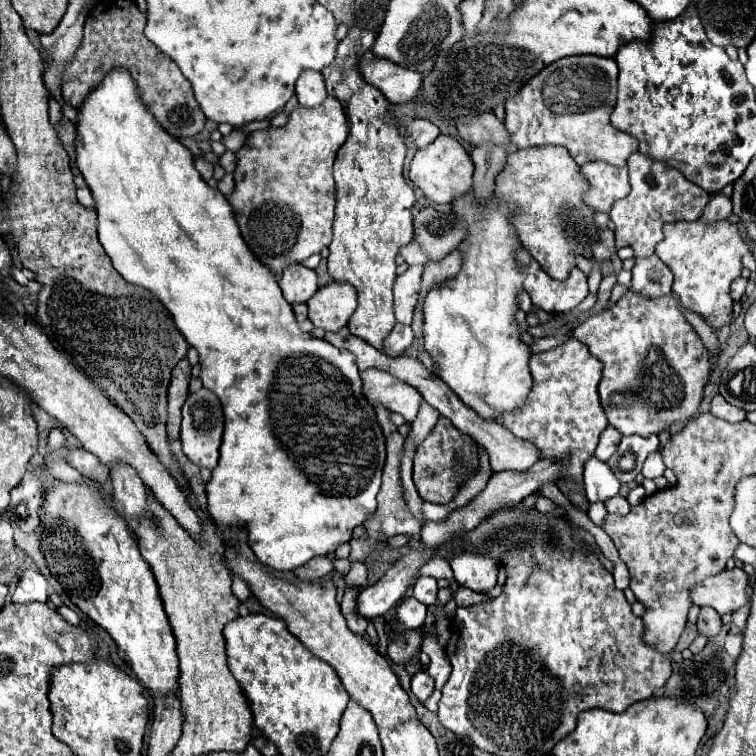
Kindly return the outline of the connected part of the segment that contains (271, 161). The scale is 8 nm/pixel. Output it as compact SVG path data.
M327 97L319 107L297 107L287 125L269 127L249 135L249 141L243 149L237 151L237 169L235 169L235 191L229 195L229 205L233 207L235 221L241 229L241 235L253 255L269 267L279 279L283 269L293 263L301 263L313 253L321 253L323 247L329 247L333 237L333 217L335 217L335 181L333 181L333 163L339 147L347 139L347 117L343 105L335 97Z

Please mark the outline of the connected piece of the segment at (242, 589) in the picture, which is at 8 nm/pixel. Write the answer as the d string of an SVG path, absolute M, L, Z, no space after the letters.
M233 575L233 593L239 601L245 601L251 597L251 589L249 589L249 583L237 575Z

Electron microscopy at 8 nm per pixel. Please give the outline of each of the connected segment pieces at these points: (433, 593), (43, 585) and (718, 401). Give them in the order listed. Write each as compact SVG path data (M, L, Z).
M419 577L413 585L415 589L415 599L425 603L425 605L435 605L437 603L437 581L433 577Z
M27 569L23 571L21 579L19 579L19 585L13 593L13 603L19 603L19 605L25 605L25 603L45 603L49 599L49 593L47 593L47 579L35 571L35 569Z
M715 395L711 401L711 413L719 419L725 419L729 423L739 423L745 419L745 411L729 405L721 395Z

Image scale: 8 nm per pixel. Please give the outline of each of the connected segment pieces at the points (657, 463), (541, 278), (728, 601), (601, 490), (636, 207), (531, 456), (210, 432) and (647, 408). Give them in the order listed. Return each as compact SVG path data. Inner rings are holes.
M655 451L655 453L651 453L651 455L645 459L641 473L643 473L647 479L655 479L655 477L661 477L663 471L665 471L663 457L661 457L659 451Z
M525 249L517 251L517 263L525 277L523 287L533 305L547 313L569 313L589 293L587 275L579 267L573 267L565 281L557 281L551 279Z
M723 569L721 573L703 579L703 585L691 589L691 601L699 607L713 607L719 615L733 613L743 607L747 599L749 577L743 569Z
M591 457L585 463L583 485L585 485L585 495L591 503L613 499L619 493L619 487L621 487L617 477L611 473L609 465L599 461L597 457Z
M633 153L627 165L631 193L625 199L617 201L609 213L611 221L615 223L615 249L629 245L635 249L635 257L647 257L663 239L665 223L695 221L701 217L701 211L709 201L709 193L687 181L675 169L665 167L665 163L653 161L641 153Z
M347 327L339 329L337 333L325 333L325 341L329 341L331 345L335 345L337 349L347 349L347 351L351 351L351 353L357 357L357 367L359 367L359 371L365 371L365 369L369 369L369 367L375 367L375 369L381 369L381 371L391 373L391 375L397 377L399 381L405 381L405 383L413 385L431 407L435 407L443 417L447 417L461 433L473 437L473 441L479 443L479 445L489 453L489 461L491 461L491 469L493 469L493 471L505 471L505 469L525 471L525 469L529 469L533 463L539 461L539 453L537 453L537 447L535 447L533 443L515 437L513 433L509 433L507 429L503 429L497 421L493 421L493 419L487 419L487 421L485 421L485 419L479 417L471 407L465 407L463 401L457 397L457 393L453 393L453 391L449 389L449 385L445 385L437 375L433 375L431 371L427 371L421 361L417 361L417 359L413 359L413 357L407 357L407 355L399 355L397 359L395 359L395 357L389 357L389 355L385 355L383 351L375 349L373 345L369 345L367 341L363 341L363 339L355 337L353 333L349 333Z
M199 389L191 393L183 405L183 423L181 423L181 443L183 443L183 453L199 467L213 469L219 461L219 445L221 445L221 435L223 435L223 425L225 425L225 415L221 401L217 395L209 389Z
M627 291L613 309L591 315L579 323L573 331L581 343L585 343L593 357L603 361L603 379L599 383L599 399L607 413L607 419L623 435L659 435L675 423L689 421L703 399L703 389L709 383L711 363L705 355L705 347L683 315L679 297L675 293L663 297L643 297Z

